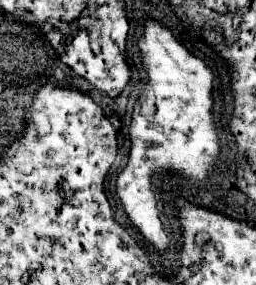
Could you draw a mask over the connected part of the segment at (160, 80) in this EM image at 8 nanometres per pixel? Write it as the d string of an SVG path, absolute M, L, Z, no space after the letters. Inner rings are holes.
M153 21L145 25L139 47L159 113L153 117L133 117L133 147L129 163L117 179L117 195L129 219L145 235L145 239L149 239L157 249L167 249L169 239L161 227L157 201L151 193L151 173L173 169L191 179L205 179L213 163L219 161L219 139L211 117L213 73L205 61L193 57L169 29Z

